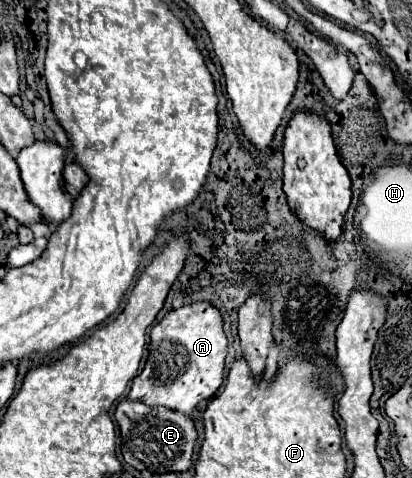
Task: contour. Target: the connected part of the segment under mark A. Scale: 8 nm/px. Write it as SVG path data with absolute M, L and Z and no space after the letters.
M208 301L190 303L184 307L172 309L170 313L164 315L164 319L156 327L152 327L148 351L150 353L146 359L146 367L132 381L128 399L138 399L138 401L144 401L146 405L166 405L170 409L190 415L192 409L200 401L210 399L224 381L224 359L226 359L226 351L228 351L228 341L224 335L224 321L222 321L220 311Z

